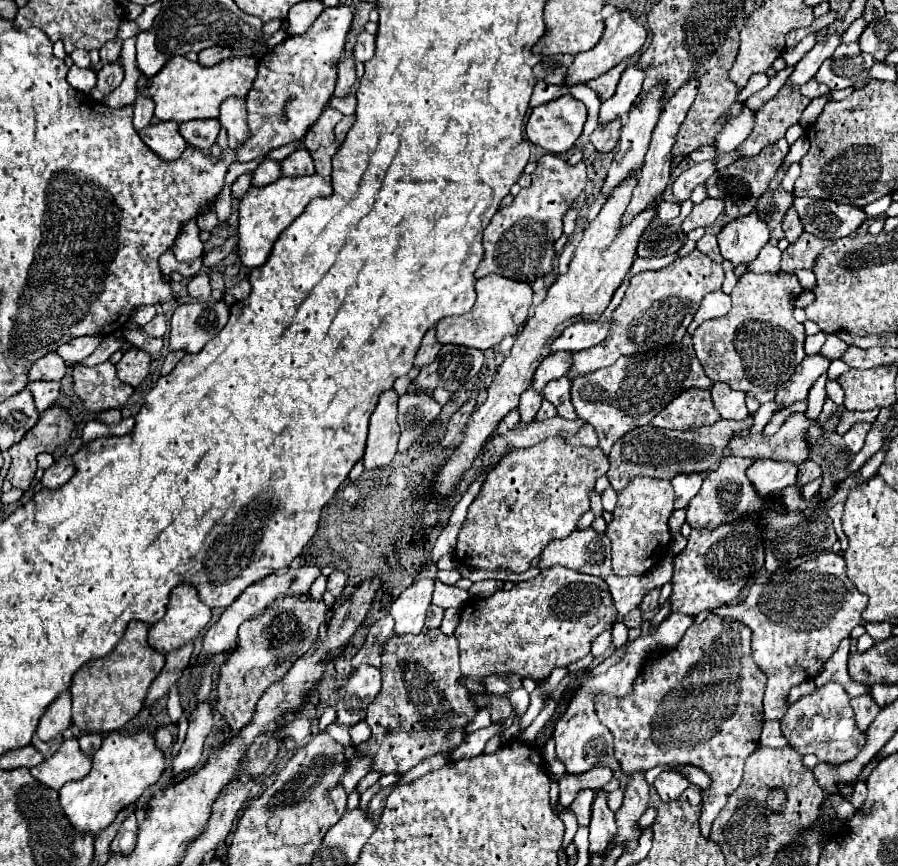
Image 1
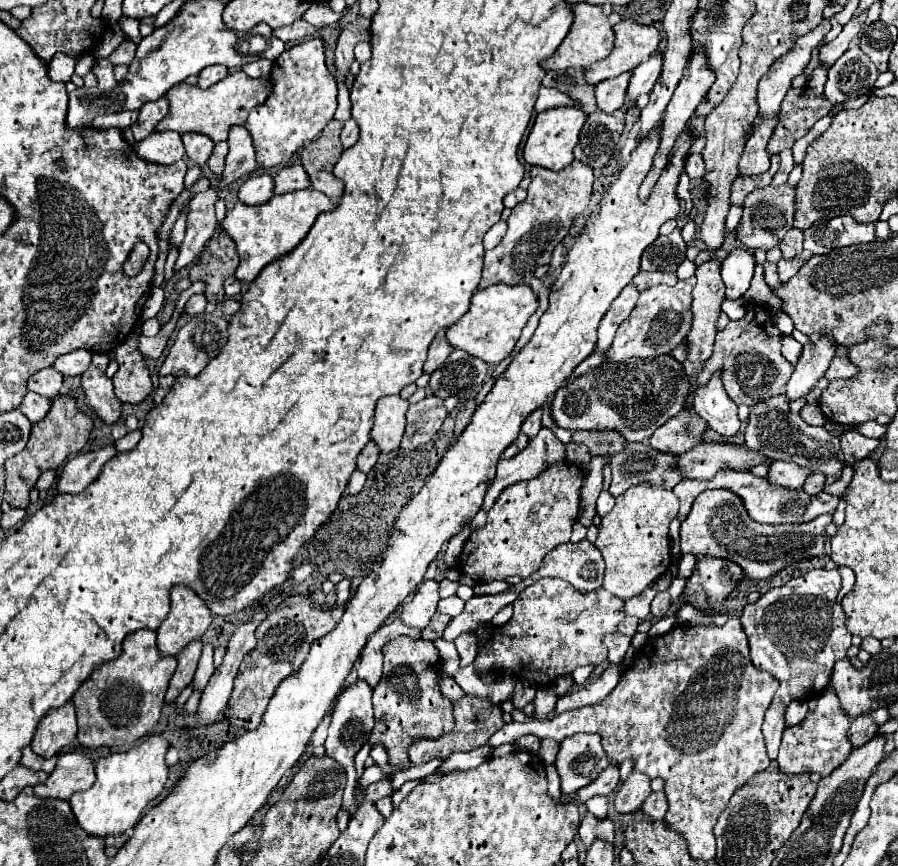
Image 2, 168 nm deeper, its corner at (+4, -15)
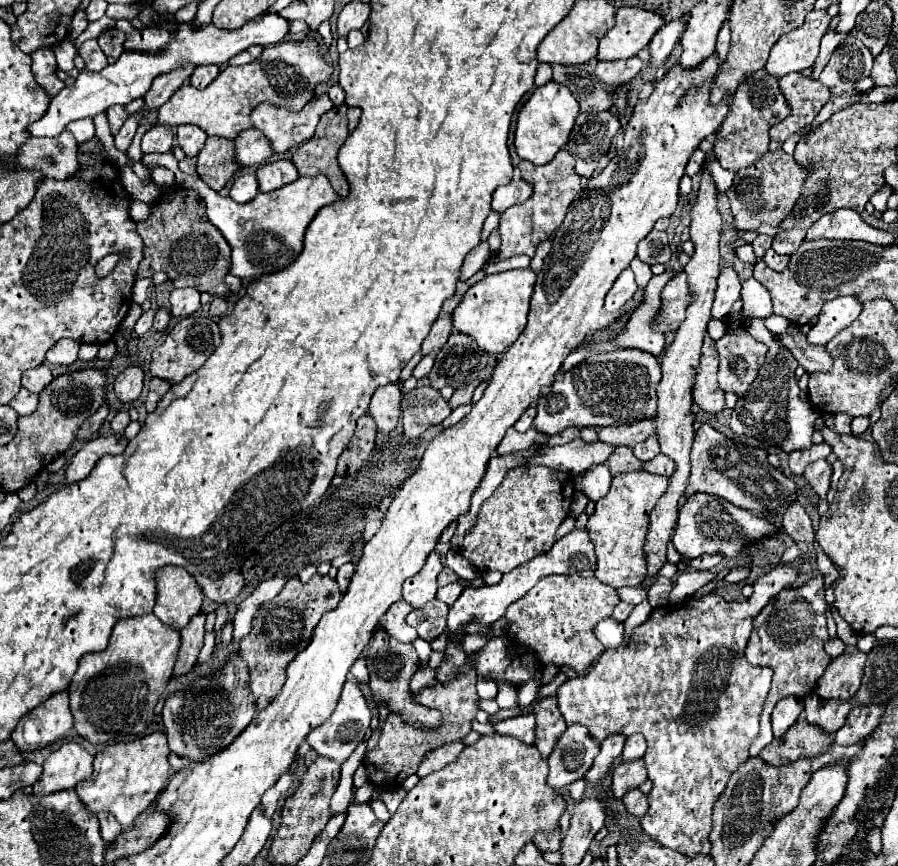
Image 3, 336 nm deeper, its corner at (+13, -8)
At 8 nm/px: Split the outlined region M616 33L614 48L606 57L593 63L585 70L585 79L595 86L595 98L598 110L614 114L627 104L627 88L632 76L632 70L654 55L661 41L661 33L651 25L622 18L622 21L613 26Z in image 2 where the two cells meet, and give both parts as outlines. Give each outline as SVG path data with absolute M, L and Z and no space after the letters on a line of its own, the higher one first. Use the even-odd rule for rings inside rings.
M622 18L613 29L616 33L614 48L585 70L585 79L591 85L632 72L637 65L655 54L661 41L662 34L655 27L631 19Z
M626 72L595 85L598 110L609 114L619 113L627 104L627 88L631 76L632 72Z

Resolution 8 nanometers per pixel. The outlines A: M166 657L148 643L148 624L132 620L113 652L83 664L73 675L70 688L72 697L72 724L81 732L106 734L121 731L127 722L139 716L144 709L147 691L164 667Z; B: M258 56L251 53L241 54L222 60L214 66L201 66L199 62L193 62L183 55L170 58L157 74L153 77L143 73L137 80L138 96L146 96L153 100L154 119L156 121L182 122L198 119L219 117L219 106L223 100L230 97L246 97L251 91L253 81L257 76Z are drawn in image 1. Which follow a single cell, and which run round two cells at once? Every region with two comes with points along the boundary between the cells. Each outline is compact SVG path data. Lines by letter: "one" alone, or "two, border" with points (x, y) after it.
A: one
B: one

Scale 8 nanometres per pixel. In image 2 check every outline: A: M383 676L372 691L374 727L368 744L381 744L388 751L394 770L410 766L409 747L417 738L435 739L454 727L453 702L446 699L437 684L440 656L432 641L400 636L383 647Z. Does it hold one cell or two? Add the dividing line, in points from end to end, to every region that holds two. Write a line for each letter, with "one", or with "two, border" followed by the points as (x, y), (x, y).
A: one

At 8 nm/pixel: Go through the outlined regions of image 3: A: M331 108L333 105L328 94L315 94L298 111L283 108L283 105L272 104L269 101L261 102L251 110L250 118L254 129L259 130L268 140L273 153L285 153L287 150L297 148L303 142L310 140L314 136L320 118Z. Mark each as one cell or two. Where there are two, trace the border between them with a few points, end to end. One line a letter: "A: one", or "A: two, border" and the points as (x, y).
A: one

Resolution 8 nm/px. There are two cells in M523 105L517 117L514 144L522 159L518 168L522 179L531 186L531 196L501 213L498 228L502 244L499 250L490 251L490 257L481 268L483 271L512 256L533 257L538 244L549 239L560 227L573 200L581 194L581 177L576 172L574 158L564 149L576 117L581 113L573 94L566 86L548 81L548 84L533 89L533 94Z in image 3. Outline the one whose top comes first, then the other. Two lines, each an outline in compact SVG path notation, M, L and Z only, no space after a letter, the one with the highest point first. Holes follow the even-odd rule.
M548 81L548 84L533 89L533 94L523 105L516 122L514 141L516 152L522 160L535 165L551 162L559 150L565 147L576 117L581 113L578 102L566 86Z
M564 148L559 150L551 162L535 165L532 162L521 160L518 168L522 173L522 179L531 186L531 196L525 202L512 205L501 213L498 228L502 244L499 250L490 251L490 257L481 268L483 271L486 271L487 266L497 264L512 256L533 257L538 244L542 240L549 239L551 234L560 227L573 200L581 194L581 177L576 172L574 158Z

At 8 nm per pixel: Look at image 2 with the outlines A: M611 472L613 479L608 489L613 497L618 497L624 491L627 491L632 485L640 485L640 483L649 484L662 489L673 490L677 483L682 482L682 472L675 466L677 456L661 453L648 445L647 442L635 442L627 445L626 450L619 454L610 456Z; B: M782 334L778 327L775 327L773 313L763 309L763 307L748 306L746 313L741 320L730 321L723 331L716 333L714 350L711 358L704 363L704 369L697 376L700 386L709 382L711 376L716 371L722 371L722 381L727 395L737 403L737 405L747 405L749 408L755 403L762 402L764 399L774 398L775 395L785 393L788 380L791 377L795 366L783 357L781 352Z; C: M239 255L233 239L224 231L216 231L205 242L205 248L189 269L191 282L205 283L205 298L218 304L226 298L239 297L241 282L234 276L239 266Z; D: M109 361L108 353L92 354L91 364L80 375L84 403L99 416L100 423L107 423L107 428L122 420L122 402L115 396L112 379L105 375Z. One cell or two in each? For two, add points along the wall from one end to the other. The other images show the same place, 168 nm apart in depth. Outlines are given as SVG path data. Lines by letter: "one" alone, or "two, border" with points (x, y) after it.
A: one
B: one
C: two, border (234, 276), (230, 276), (223, 283), (226, 297)
D: one

